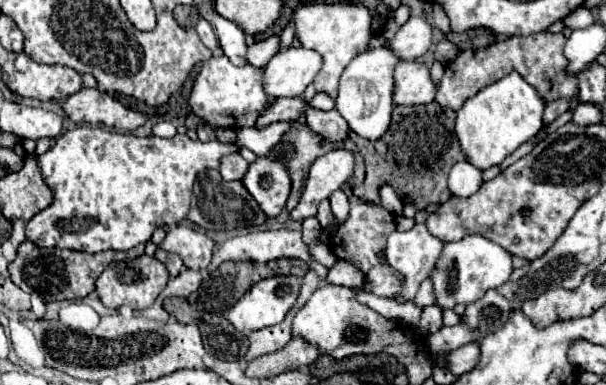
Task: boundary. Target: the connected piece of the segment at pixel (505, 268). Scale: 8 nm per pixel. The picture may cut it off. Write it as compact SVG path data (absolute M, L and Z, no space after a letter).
M468 235L454 243L444 243L440 259L430 273L436 303L442 309L452 309L456 303L470 305L478 301L488 289L498 289L510 279L512 255L482 235Z

